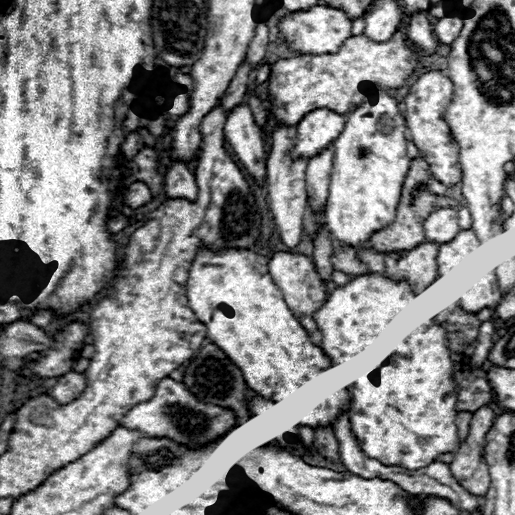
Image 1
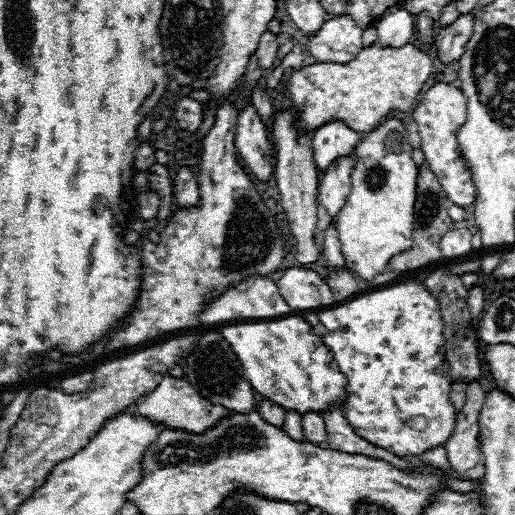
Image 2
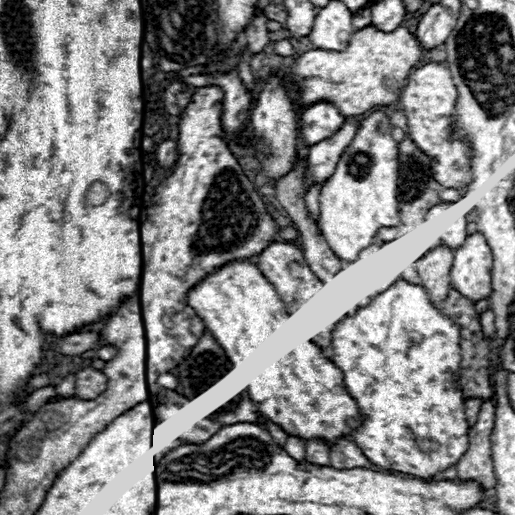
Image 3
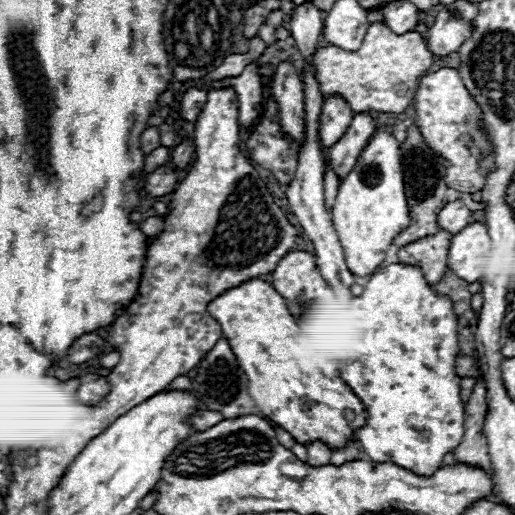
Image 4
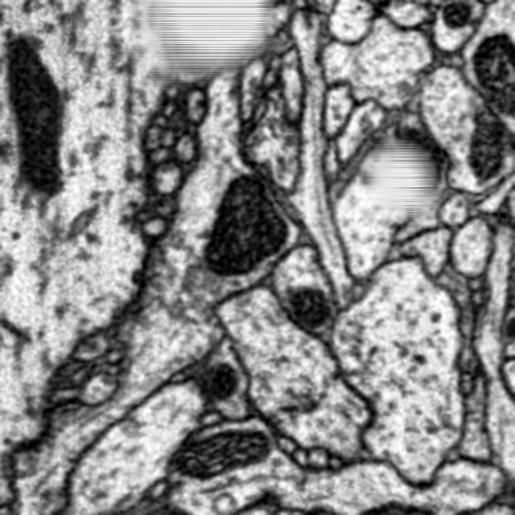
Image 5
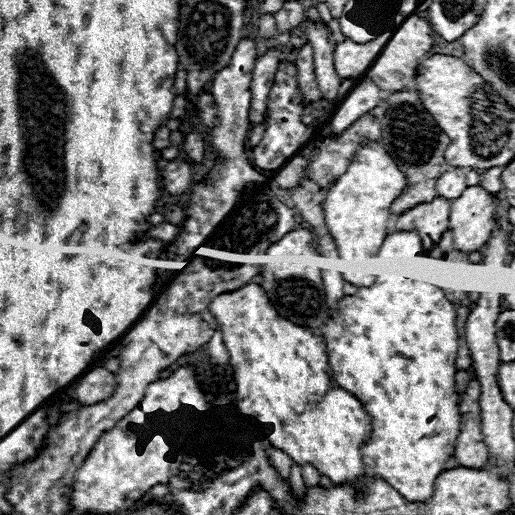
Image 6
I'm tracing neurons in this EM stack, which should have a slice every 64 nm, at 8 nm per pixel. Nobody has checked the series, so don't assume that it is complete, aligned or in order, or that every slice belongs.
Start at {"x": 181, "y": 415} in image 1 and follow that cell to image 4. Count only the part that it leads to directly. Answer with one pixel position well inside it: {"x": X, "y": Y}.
{"x": 202, "y": 420}

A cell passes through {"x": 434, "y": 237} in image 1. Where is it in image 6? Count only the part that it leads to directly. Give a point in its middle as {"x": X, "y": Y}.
{"x": 452, "y": 185}

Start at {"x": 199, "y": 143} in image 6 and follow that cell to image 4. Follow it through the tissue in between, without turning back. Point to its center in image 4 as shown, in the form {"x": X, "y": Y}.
{"x": 183, "y": 154}

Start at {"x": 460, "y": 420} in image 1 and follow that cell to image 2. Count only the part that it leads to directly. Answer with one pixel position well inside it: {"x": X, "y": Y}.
{"x": 459, "y": 391}

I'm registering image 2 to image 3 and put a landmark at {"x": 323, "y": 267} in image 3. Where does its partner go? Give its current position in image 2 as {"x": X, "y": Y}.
{"x": 341, "y": 291}

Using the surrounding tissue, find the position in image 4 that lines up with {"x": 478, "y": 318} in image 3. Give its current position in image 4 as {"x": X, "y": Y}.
{"x": 470, "y": 303}

